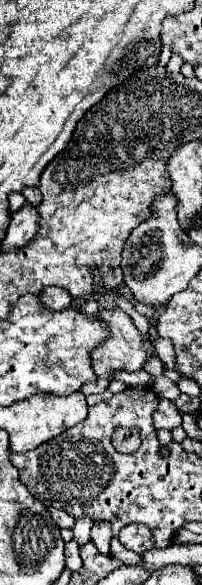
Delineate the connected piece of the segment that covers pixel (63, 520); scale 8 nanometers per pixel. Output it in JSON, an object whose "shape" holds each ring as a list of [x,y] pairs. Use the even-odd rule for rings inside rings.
{"shape":[[[50,509],[50,515],[52,515],[52,519],[54,519],[60,527],[72,527],[72,525],[74,525],[74,517],[72,517],[72,515],[68,515],[66,511]]]}

